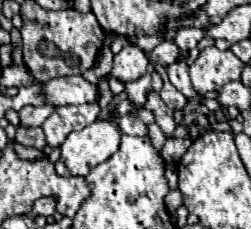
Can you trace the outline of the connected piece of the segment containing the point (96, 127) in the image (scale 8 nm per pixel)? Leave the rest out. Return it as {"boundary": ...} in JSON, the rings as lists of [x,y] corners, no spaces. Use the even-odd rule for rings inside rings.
{"boundary":[[[98,118],[94,124],[66,136],[62,150],[62,160],[66,162],[72,176],[88,176],[88,172],[106,162],[120,148],[120,128],[114,120]]]}

